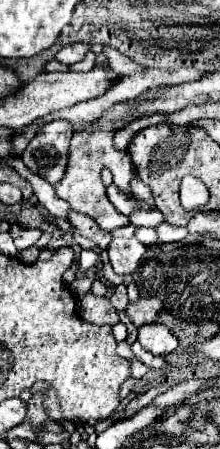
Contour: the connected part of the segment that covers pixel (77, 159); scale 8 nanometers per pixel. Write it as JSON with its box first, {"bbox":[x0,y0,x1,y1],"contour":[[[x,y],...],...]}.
{"bbox":[55,97,147,231],"contour":[[[135,97],[135,99],[125,99],[125,101],[119,101],[115,105],[111,105],[109,109],[103,111],[103,115],[91,123],[89,127],[83,127],[83,129],[75,129],[73,131],[73,137],[71,137],[71,151],[69,151],[69,167],[67,167],[67,173],[65,173],[65,179],[61,183],[57,183],[55,191],[61,199],[65,199],[73,211],[79,211],[79,213],[85,213],[85,215],[91,215],[97,225],[105,231],[111,231],[111,229],[117,229],[117,227],[125,227],[129,225],[129,217],[127,215],[121,215],[113,205],[111,201],[107,199],[107,193],[105,193],[105,185],[99,177],[99,171],[103,165],[103,155],[113,155],[111,159],[117,161],[127,161],[127,153],[125,151],[117,151],[113,147],[113,135],[115,135],[115,123],[121,121],[121,119],[127,119],[129,115],[135,115],[141,105],[147,105],[147,99],[145,97]]]}

